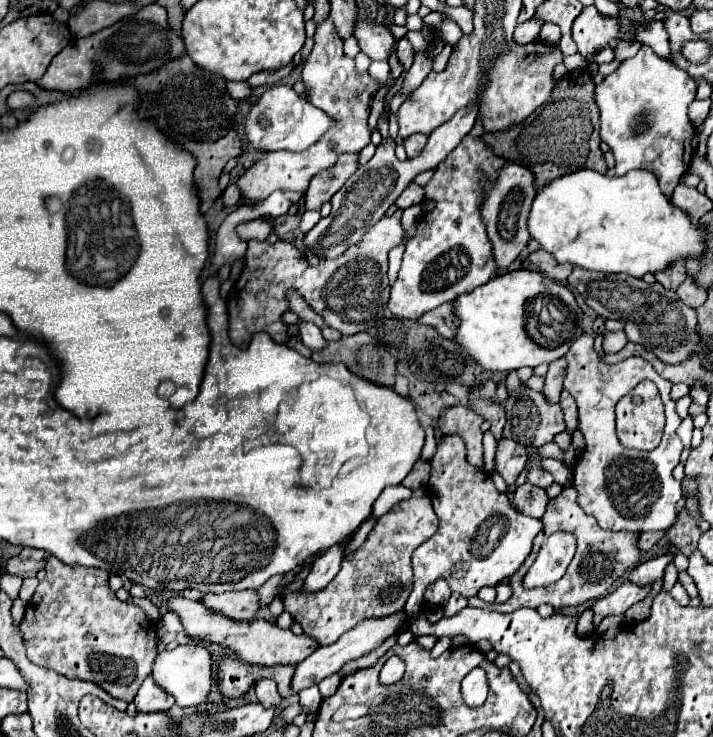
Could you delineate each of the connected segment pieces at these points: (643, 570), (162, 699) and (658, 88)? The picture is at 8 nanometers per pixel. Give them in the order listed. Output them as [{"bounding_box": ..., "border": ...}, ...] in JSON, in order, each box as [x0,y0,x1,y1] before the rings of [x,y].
[{"bounding_box":[629,555,673,585],"border":[[[659,555],[659,557],[655,557],[655,559],[643,561],[643,563],[639,563],[639,565],[631,571],[629,581],[637,583],[637,585],[653,583],[653,581],[657,581],[657,579],[663,577],[663,571],[665,571],[665,567],[667,567],[671,561],[673,561],[671,555]]]},{"bounding_box":[133,675,175,713],"border":[[[149,675],[145,679],[145,683],[141,685],[133,703],[139,713],[157,713],[157,711],[169,711],[171,705],[175,703],[175,699],[171,695],[165,695],[165,691],[161,691],[153,683],[153,677]]]},{"bounding_box":[595,45,697,199],"border":[[[641,45],[635,57],[625,59],[615,73],[607,75],[603,83],[595,87],[601,139],[615,155],[615,175],[625,175],[633,169],[653,171],[661,191],[671,199],[673,189],[693,159],[691,139],[695,127],[689,123],[687,109],[695,99],[695,91],[697,81],[689,77],[687,71],[661,59],[647,45]]]}]

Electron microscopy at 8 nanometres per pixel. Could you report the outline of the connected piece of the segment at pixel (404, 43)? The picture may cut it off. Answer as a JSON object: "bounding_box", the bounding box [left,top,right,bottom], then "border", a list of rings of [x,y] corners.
{"bounding_box":[397,35,415,71],"border":[[[405,35],[397,42],[397,56],[405,69],[404,71],[411,67],[414,54],[415,51]]]}

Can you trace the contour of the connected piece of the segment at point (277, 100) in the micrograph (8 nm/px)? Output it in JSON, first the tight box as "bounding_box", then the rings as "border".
{"bounding_box":[245,85,333,151],"border":[[[289,85],[271,87],[263,93],[263,97],[253,105],[251,109],[251,121],[247,123],[245,131],[249,137],[249,143],[263,151],[303,151],[311,147],[329,127],[333,127],[333,119],[327,119],[327,115],[313,107],[309,101],[299,97]]]}

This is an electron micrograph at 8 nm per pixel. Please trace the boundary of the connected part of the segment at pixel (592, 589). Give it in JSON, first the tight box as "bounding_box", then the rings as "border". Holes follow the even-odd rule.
{"bounding_box":[487,487,641,613],"border":[[[565,487],[559,497],[549,501],[547,513],[541,517],[541,523],[543,523],[543,529],[535,537],[533,549],[531,549],[527,561],[511,577],[513,579],[513,583],[511,583],[513,597],[509,601],[505,601],[503,605],[496,605],[496,603],[487,605],[487,609],[497,611],[497,613],[511,613],[519,607],[539,607],[541,603],[549,603],[553,607],[577,607],[577,605],[583,605],[587,601],[593,601],[593,599],[607,595],[609,589],[613,587],[613,583],[619,577],[623,577],[627,569],[631,569],[633,565],[637,565],[641,561],[641,551],[637,549],[637,537],[639,535],[615,533],[615,531],[601,529],[593,517],[581,513],[581,507],[577,507],[577,493],[573,491],[573,487]],[[553,531],[573,531],[573,535],[577,535],[577,543],[579,543],[577,553],[575,553],[567,573],[557,583],[545,585],[545,587],[539,587],[539,589],[527,589],[527,587],[523,587],[523,577],[527,575],[529,567],[533,565],[543,539],[549,537]]]}

